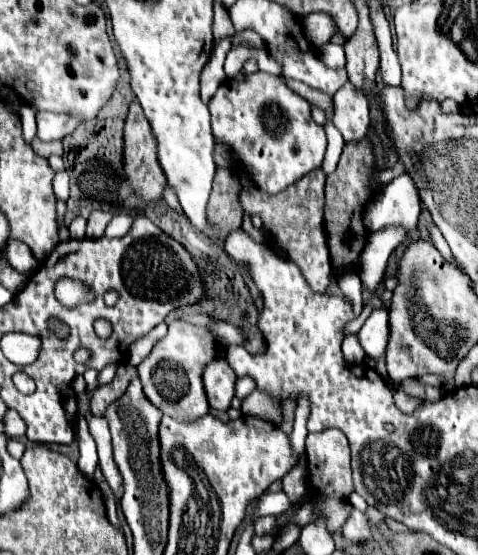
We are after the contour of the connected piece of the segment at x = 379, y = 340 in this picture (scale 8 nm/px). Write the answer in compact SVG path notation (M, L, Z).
M374 309L372 315L366 319L362 329L358 331L360 343L366 351L376 361L376 371L386 379L386 367L384 367L384 355L386 355L386 345L390 337L390 319L386 309Z

